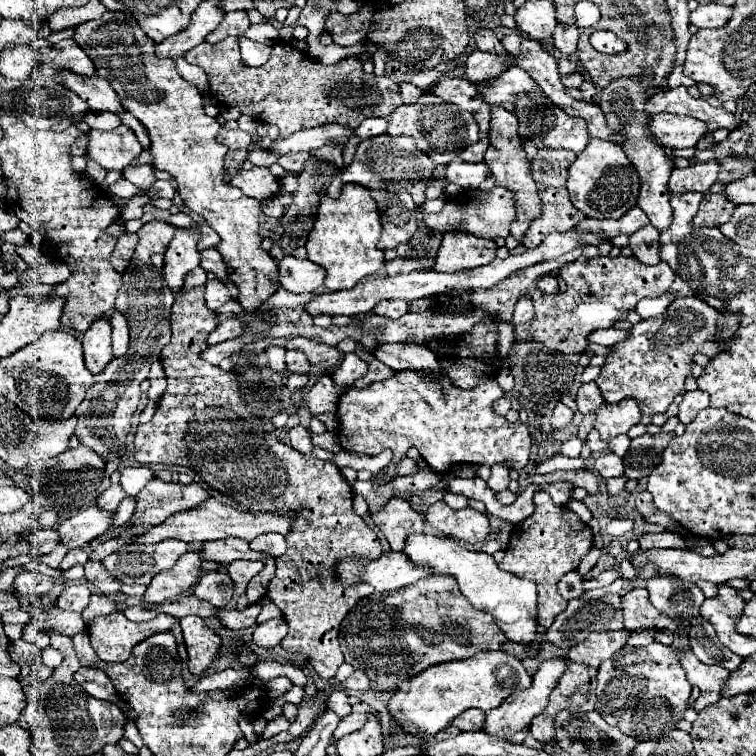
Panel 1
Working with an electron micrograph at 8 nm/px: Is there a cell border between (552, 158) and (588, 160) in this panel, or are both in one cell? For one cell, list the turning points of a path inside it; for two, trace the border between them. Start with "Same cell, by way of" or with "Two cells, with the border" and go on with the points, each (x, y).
Two cells, with the border (577, 154), (575, 162), (569, 167), (566, 186), (571, 201), (573, 202), (573, 205), (578, 210), (583, 211), (586, 217)

